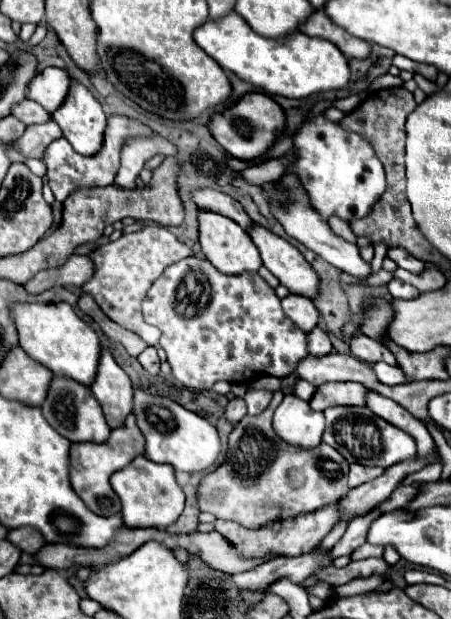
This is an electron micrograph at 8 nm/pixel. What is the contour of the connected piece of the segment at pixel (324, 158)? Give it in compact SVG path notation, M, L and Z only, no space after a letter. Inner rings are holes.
M319 115L315 121L305 121L299 127L293 149L297 151L299 159L287 169L287 173L299 175L311 203L315 209L319 209L323 219L329 219L331 215L339 215L345 221L365 217L371 205L379 201L385 191L385 171L369 141L357 133L341 129L323 115Z

